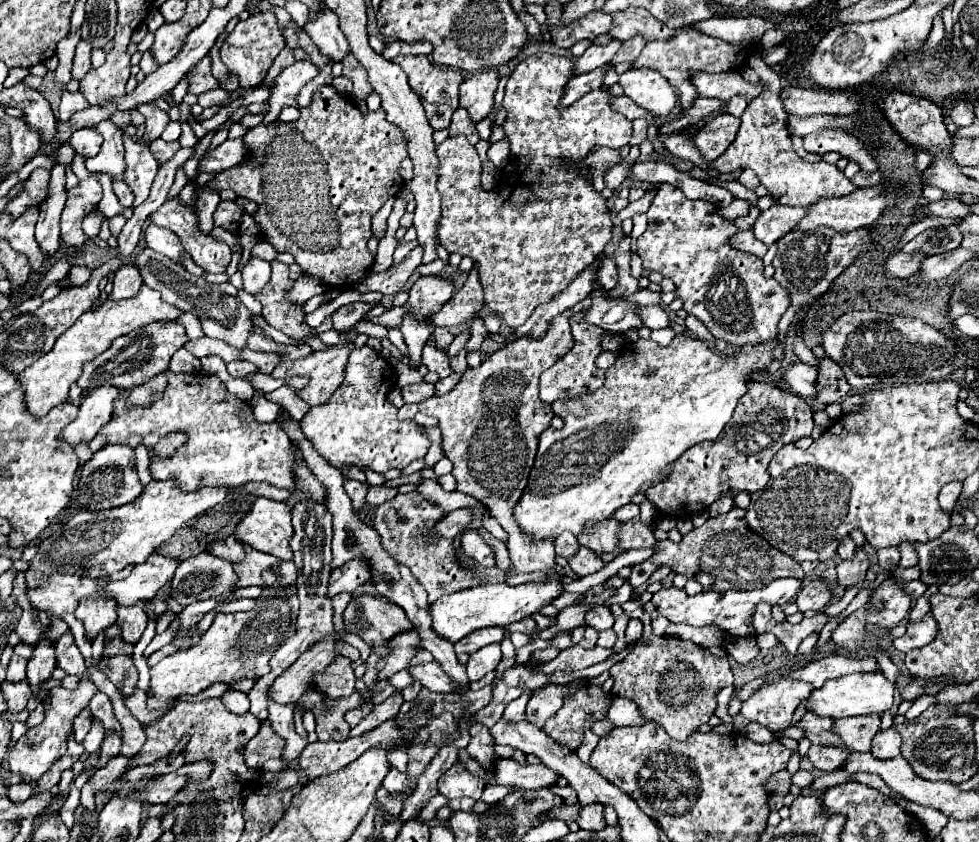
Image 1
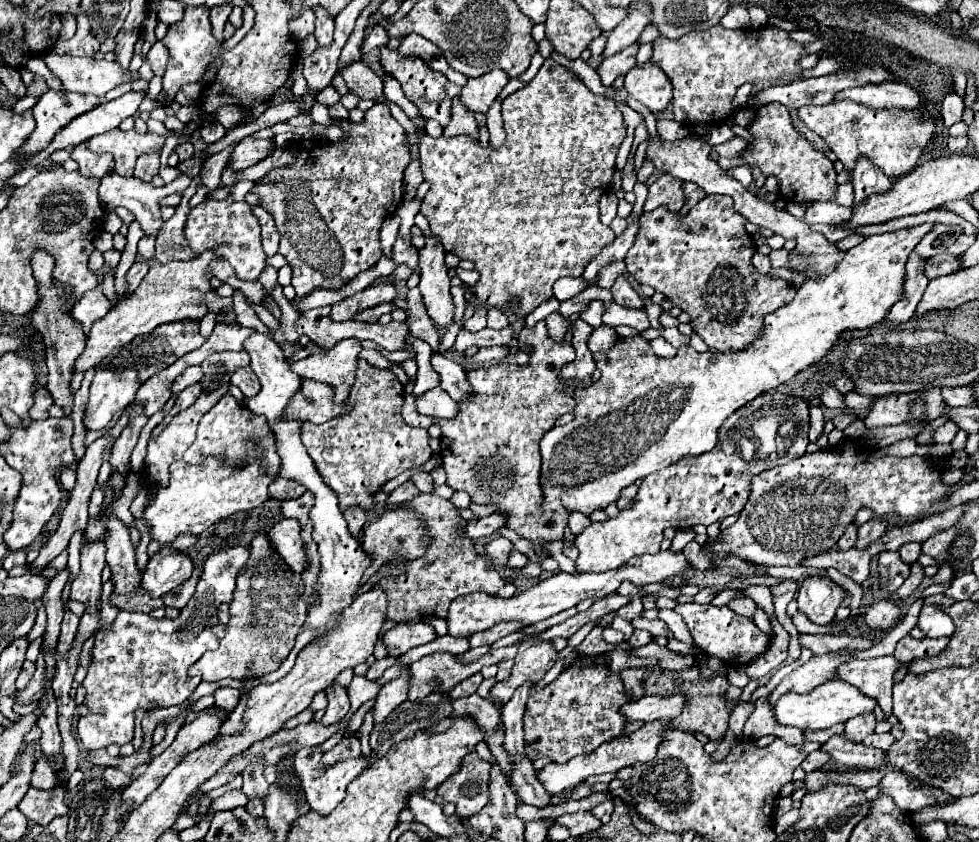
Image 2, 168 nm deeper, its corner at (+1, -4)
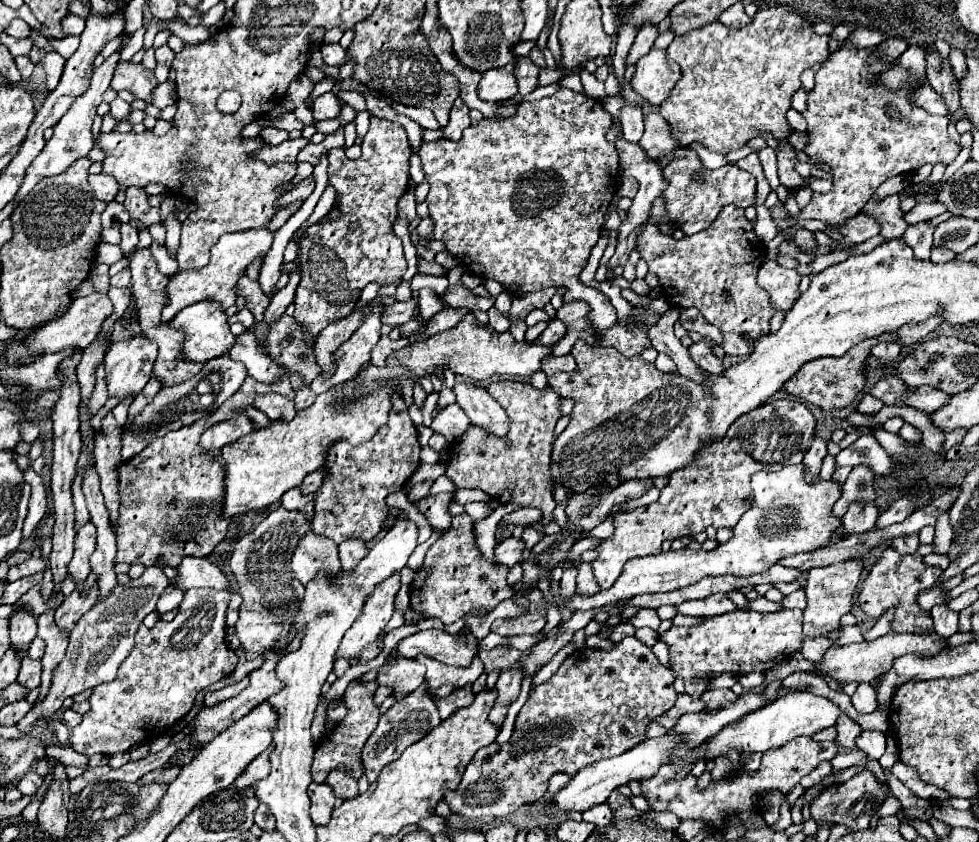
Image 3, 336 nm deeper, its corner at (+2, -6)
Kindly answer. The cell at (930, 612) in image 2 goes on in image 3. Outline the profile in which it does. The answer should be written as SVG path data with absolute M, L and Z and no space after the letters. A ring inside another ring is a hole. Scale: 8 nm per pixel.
M935 605L931 609L933 615L933 631L941 637L951 637L959 631L959 613L951 611L947 605Z

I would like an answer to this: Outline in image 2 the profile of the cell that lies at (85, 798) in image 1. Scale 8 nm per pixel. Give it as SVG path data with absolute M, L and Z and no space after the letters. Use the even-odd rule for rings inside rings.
M106 768L104 771L104 783L108 789L127 787L132 782L132 775L118 769Z

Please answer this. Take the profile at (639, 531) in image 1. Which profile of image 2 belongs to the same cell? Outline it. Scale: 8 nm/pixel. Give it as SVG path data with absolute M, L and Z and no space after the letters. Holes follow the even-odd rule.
M764 393L760 399L752 399L748 407L734 411L724 427L720 427L720 443L700 457L684 457L680 463L672 463L662 471L656 471L642 479L636 501L630 509L620 511L618 517L608 519L606 523L592 523L584 529L574 541L578 547L576 569L580 573L602 573L624 565L628 559L644 553L660 551L662 531L666 527L686 529L692 525L710 525L722 521L728 515L738 515L750 495L750 481L768 467L780 463L786 457L786 449L778 447L776 425L774 425L774 453L760 453L758 441L752 435L752 425L760 419L770 417L790 417L790 459L804 455L808 445L808 403L800 397L782 395L782 393ZM756 405L756 407L754 407Z

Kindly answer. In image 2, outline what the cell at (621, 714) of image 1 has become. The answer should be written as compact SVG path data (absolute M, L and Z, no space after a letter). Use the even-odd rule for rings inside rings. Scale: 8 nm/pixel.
M674 693L670 697L642 697L630 703L624 703L624 707L620 707L620 713L630 721L642 721L642 723L650 723L656 719L674 719L680 715L682 707L684 707L686 699L684 693Z

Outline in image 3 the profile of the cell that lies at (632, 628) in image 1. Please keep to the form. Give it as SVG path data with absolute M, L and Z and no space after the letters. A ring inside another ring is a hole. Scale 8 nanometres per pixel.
M641 627L641 629L637 629L637 633L635 633L635 637L641 641L641 643L645 643L647 647L653 647L655 643L657 643L657 631L653 631L653 629L649 629L649 627Z

